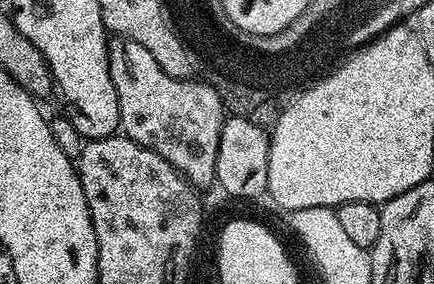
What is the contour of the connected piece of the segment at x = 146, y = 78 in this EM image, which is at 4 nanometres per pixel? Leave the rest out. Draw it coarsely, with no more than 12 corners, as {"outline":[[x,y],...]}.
{"outline":[[111,36],[120,129],[191,185],[215,184],[224,120],[203,80]]}

